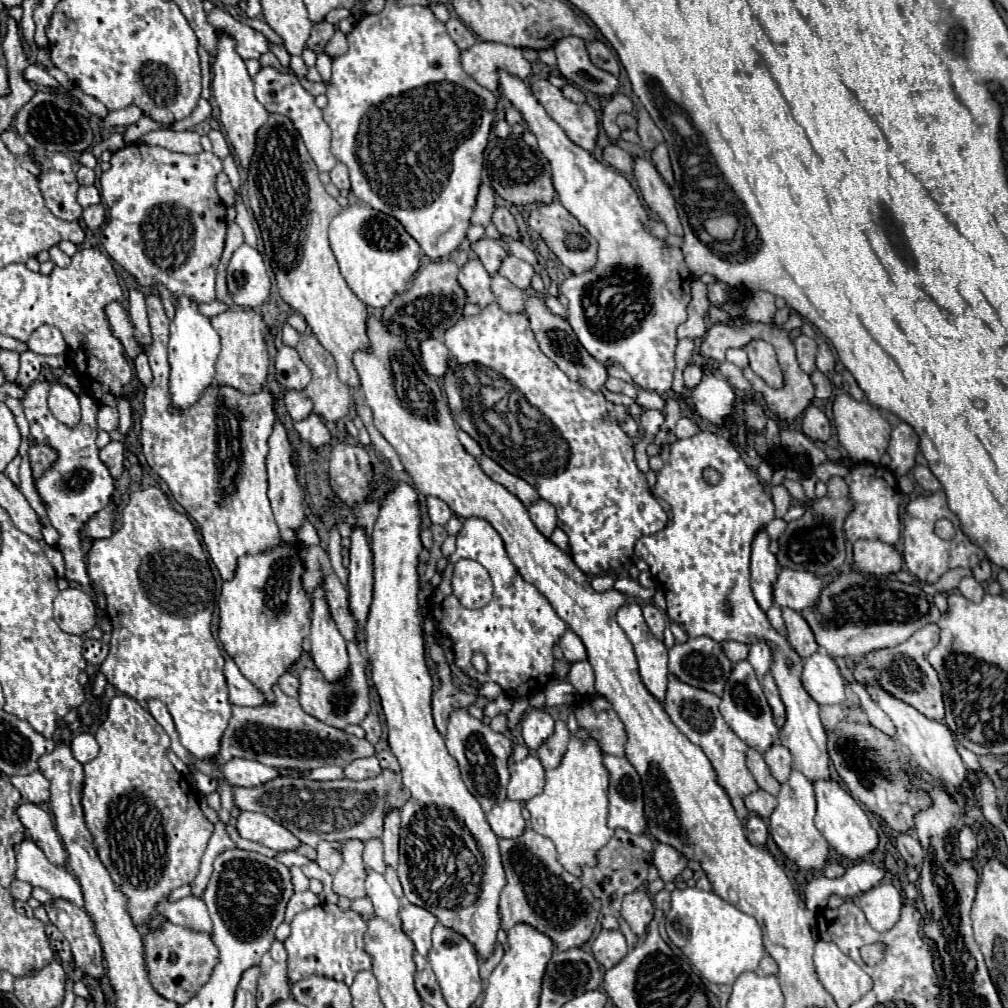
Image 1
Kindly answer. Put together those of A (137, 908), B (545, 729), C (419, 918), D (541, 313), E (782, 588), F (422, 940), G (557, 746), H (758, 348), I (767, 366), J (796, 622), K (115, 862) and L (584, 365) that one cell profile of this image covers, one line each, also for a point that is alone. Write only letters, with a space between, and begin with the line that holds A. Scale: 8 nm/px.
A K
B
C F
D L
E
G
H I
J

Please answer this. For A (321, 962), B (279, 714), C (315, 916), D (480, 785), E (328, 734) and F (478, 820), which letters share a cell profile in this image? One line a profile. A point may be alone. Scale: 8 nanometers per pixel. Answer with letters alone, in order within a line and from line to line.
A C
B E
D
F

